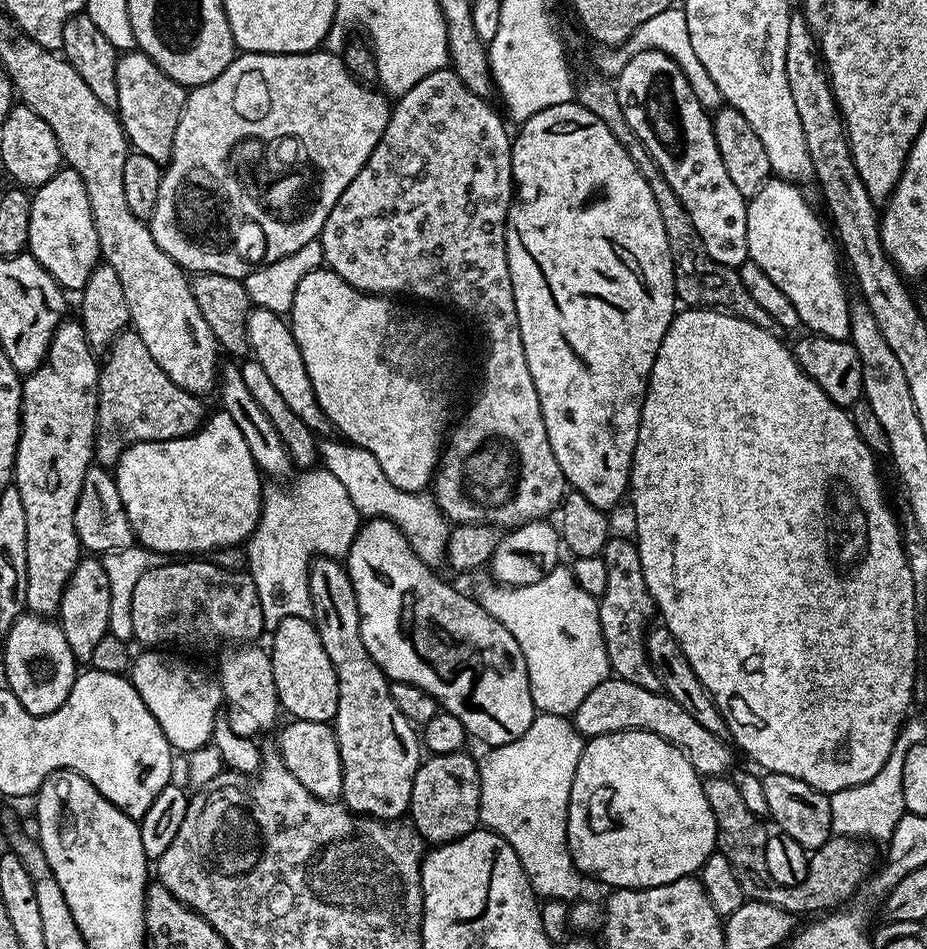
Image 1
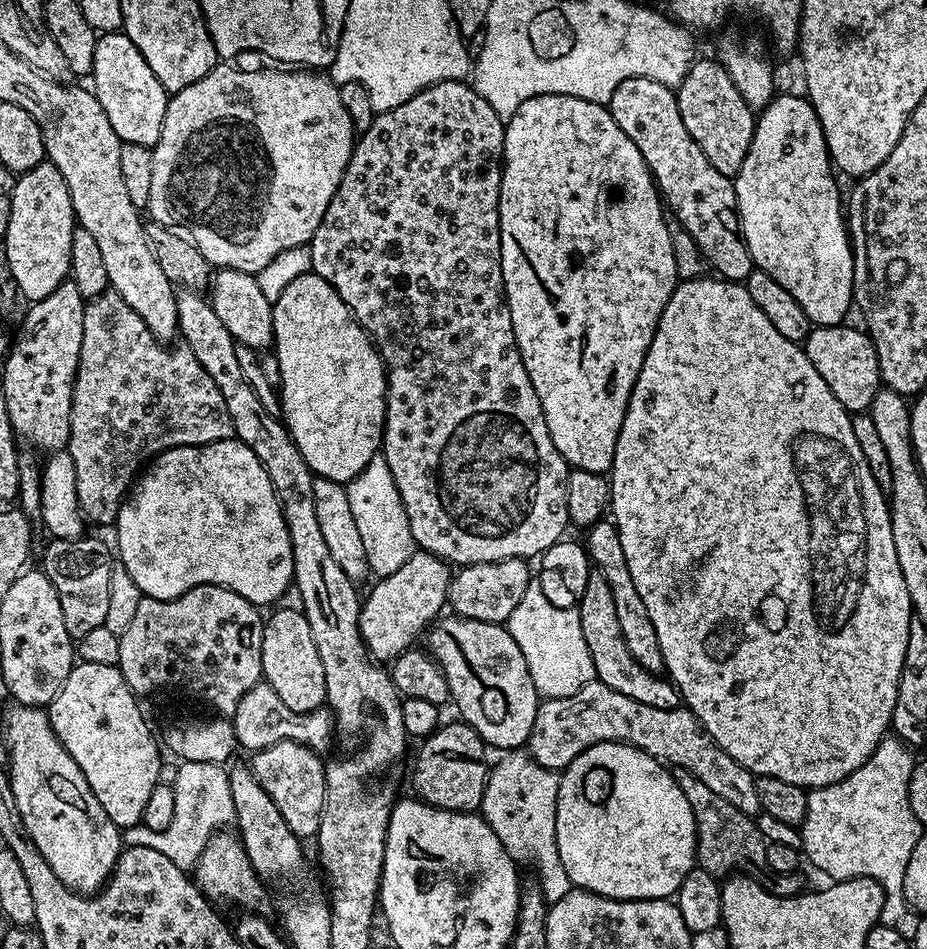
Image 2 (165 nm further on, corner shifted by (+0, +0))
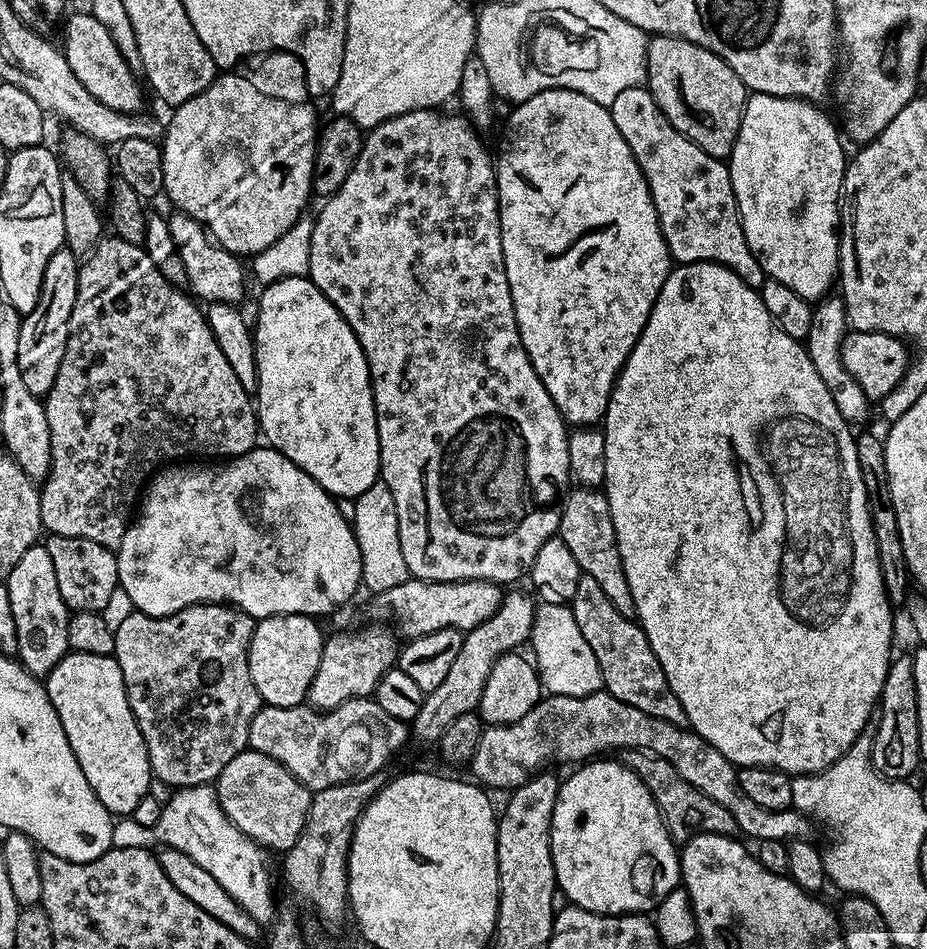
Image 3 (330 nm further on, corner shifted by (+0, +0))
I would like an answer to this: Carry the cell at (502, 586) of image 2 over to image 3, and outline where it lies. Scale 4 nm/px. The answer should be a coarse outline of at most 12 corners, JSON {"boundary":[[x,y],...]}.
{"boundary":[[409,578],[375,593],[373,621],[417,640],[466,633],[499,610],[489,580]]}

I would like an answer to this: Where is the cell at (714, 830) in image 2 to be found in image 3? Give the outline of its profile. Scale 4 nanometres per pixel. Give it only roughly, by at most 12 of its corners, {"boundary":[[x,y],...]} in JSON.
{"boundary":[[626,748],[618,759],[650,790],[677,845],[737,835],[734,814],[690,786],[666,758]]}

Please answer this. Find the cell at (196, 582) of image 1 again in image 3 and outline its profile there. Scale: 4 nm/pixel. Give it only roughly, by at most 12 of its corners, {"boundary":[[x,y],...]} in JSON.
{"boundary":[[133,610],[116,634],[152,775],[212,784],[262,707],[253,617]]}

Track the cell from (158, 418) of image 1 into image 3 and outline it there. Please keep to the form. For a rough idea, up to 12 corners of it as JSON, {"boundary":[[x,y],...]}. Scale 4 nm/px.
{"boundary":[[83,257],[43,397],[53,536],[115,550],[169,462],[257,447],[201,305]]}

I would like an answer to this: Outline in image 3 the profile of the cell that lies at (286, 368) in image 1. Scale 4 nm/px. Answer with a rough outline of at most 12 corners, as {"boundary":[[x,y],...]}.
{"boundary":[[186,213],[167,217],[186,284],[204,302],[245,299],[241,257]]}

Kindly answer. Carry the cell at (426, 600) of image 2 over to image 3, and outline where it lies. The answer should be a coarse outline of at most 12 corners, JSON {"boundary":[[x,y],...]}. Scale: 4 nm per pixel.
{"boundary":[[372,622],[325,639],[307,703],[326,713],[371,697],[397,663],[397,633]]}

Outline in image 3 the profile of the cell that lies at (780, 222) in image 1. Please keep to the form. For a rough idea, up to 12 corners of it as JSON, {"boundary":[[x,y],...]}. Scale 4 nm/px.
{"boundary":[[752,92],[727,157],[765,277],[840,270],[846,155],[815,103]]}

